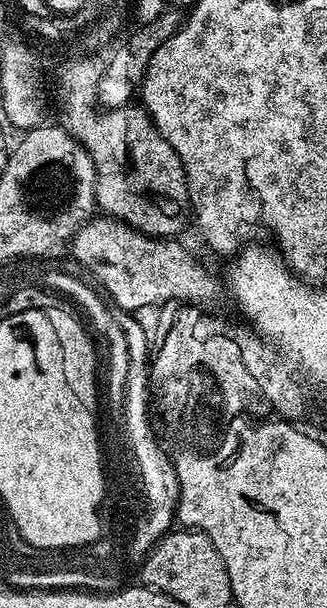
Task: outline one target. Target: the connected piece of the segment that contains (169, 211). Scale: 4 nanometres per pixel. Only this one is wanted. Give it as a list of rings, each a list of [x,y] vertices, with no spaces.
[[[79,55],[76,61],[71,61],[59,73],[59,101],[63,104],[63,121],[61,120],[62,128],[66,129],[80,145],[85,147],[87,154],[93,159],[95,164],[95,203],[96,206],[106,216],[116,218],[123,221],[129,227],[133,227],[138,233],[144,233],[150,237],[165,237],[175,239],[180,236],[179,232],[187,225],[187,215],[189,219],[189,202],[187,193],[187,175],[183,170],[181,159],[178,158],[176,151],[161,135],[161,131],[157,131],[157,127],[151,121],[151,116],[147,110],[135,103],[128,103],[119,109],[99,108],[97,107],[97,98],[99,95],[99,77],[103,74],[103,65],[100,62],[95,62],[96,58],[91,55]]]

